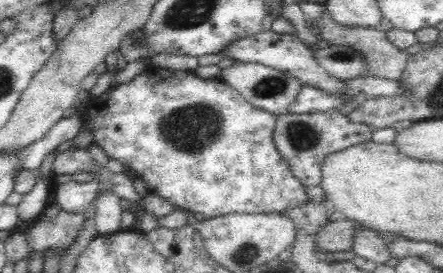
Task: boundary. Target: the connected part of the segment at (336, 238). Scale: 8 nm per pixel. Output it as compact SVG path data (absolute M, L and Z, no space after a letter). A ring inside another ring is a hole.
M346 218L330 221L324 230L318 232L316 247L325 253L352 250L356 232L364 228L369 228L369 226Z

